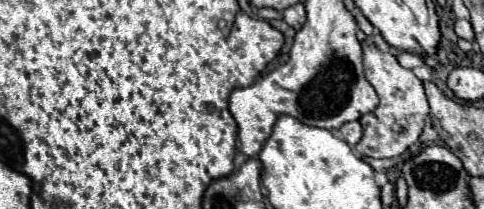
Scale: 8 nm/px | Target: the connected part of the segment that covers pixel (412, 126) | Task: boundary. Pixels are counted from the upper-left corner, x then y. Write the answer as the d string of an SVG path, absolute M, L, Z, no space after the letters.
M381 33L369 35L363 43L363 67L367 81L375 87L379 95L379 105L373 113L361 117L363 139L357 143L357 153L365 157L397 157L407 151L421 135L425 117L429 115L429 105L423 89L423 81L415 77L411 69L399 65L391 47L381 37Z

